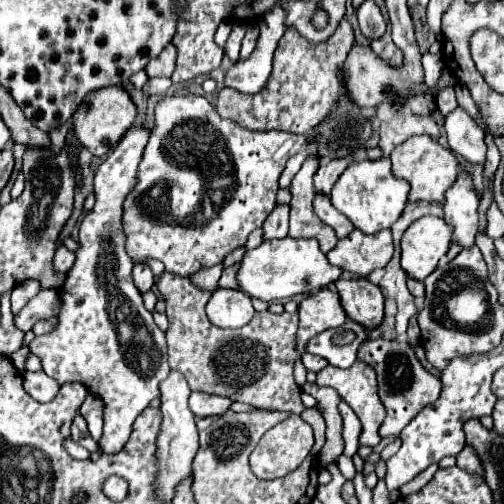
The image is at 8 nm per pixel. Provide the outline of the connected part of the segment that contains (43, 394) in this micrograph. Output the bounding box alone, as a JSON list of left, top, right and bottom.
[24,371,60,403]

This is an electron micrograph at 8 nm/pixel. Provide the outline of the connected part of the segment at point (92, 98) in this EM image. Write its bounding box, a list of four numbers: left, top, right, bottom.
[72,85,136,157]

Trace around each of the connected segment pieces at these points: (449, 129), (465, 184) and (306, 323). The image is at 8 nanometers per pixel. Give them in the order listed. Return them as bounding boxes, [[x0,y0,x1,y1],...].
[[446,107,486,165],[444,171,478,247],[296,287,346,355]]

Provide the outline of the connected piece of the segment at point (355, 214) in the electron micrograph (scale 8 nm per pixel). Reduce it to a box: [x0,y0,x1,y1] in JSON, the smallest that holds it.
[330,157,410,235]

